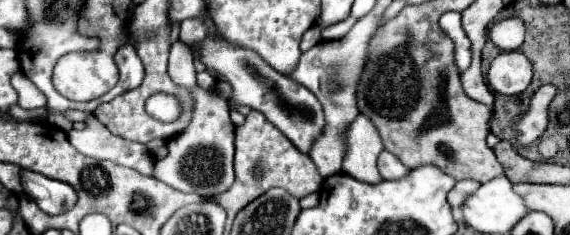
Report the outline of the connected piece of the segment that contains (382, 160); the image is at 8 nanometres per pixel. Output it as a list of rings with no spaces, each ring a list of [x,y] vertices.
[[[387,150],[381,152],[381,156],[379,156],[379,160],[377,160],[377,166],[379,166],[379,172],[381,172],[383,180],[397,180],[397,178],[401,178],[401,176],[405,176],[405,174],[409,172],[409,168],[405,168],[405,166],[397,160],[397,156],[393,156],[393,154],[387,152]]]

